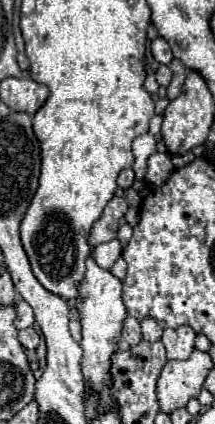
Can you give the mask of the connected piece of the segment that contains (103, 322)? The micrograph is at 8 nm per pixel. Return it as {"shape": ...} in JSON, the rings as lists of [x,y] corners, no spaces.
{"shape":[[[94,258],[86,260],[86,276],[80,286],[80,298],[76,300],[76,308],[80,312],[80,322],[82,322],[82,374],[86,382],[90,384],[92,390],[100,392],[100,404],[112,402],[110,398],[110,356],[116,352],[116,344],[120,338],[122,322],[126,318],[126,308],[122,302],[122,282],[112,276],[112,272],[102,270]]]}

